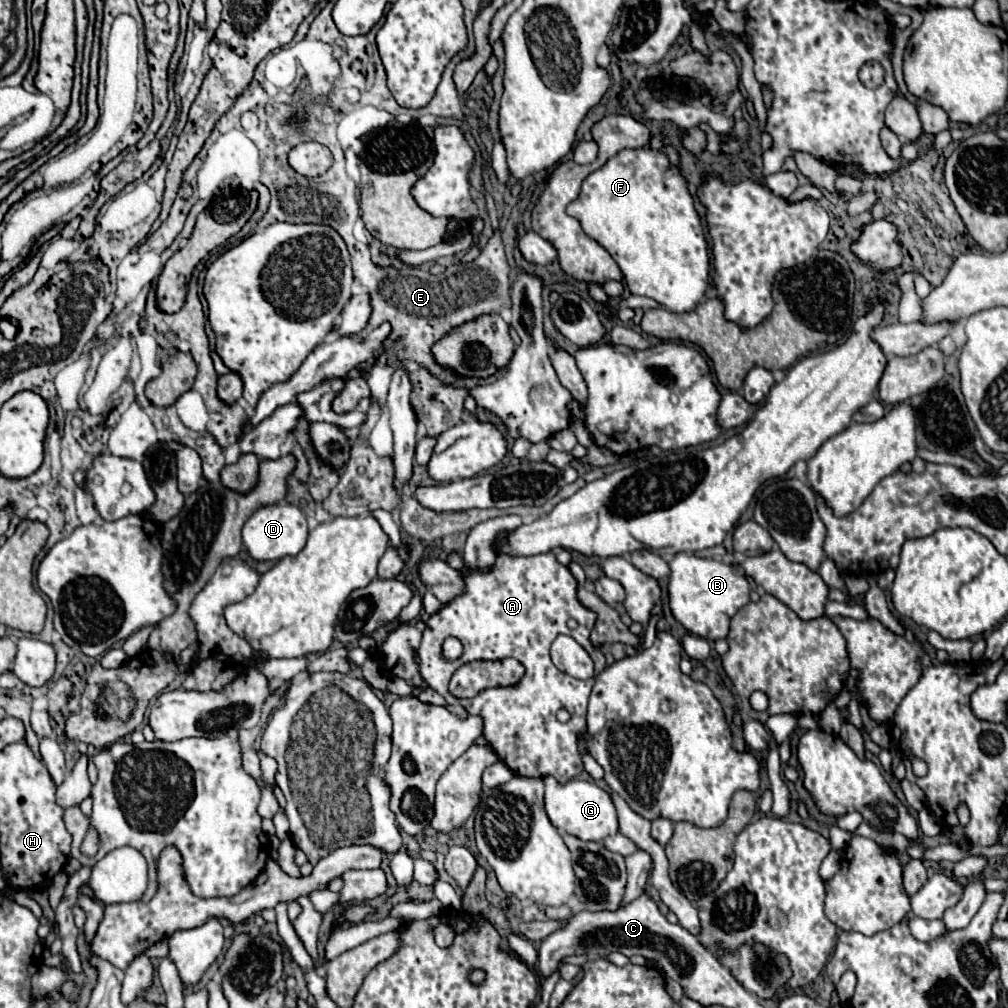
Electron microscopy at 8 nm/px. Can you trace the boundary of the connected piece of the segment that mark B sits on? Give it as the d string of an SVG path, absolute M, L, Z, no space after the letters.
M680 552L670 562L670 582L668 582L668 596L670 596L670 608L674 618L692 634L706 638L706 640L718 640L726 638L728 626L732 616L750 602L750 586L746 576L736 574L728 564L698 558L694 554Z

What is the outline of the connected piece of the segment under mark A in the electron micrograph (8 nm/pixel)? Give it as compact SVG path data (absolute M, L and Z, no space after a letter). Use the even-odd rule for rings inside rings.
M500 532L494 538L494 566L486 572L462 570L464 592L426 622L418 648L422 660L420 674L424 682L446 700L446 704L462 704L470 714L482 718L488 748L494 750L516 776L554 776L564 784L584 772L578 740L586 736L586 706L594 678L578 680L558 670L550 660L550 644L560 634L572 636L592 656L596 674L606 668L606 656L602 646L590 642L596 614L578 600L578 582L570 568L560 564L554 552L536 556L502 552L502 542L508 534L510 532ZM568 618L578 622L576 630L568 630ZM448 636L456 636L464 644L464 654L454 662L442 658L442 642ZM508 656L516 658L526 668L518 684L486 688L468 700L454 698L448 692L448 682L460 666L474 660L502 660ZM562 708L570 712L570 720L564 724L556 718L556 712Z

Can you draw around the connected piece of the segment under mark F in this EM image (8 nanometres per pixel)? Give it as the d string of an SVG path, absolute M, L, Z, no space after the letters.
M652 148L618 152L582 182L582 192L568 206L568 214L578 218L584 232L610 252L632 294L648 296L676 314L692 312L698 306L708 286L708 246L686 182L678 168L668 166L668 158L664 154Z

